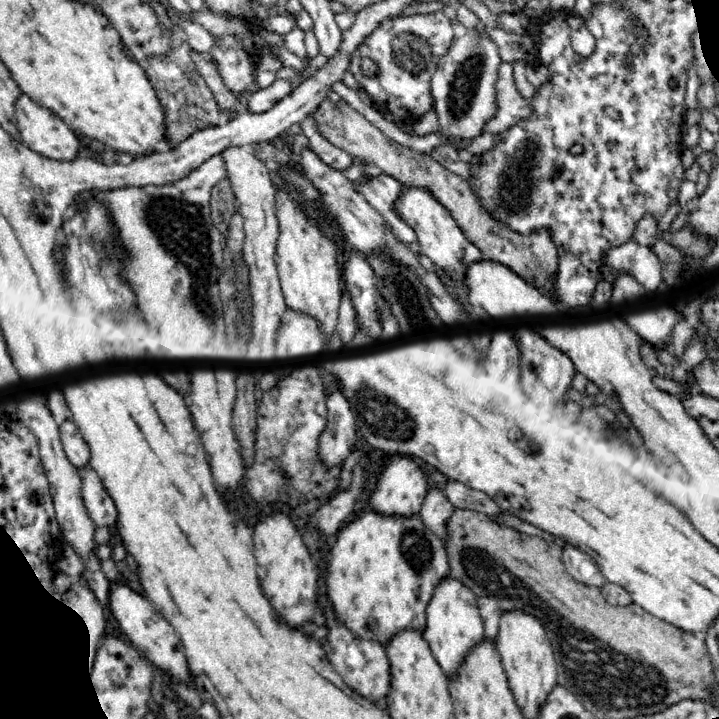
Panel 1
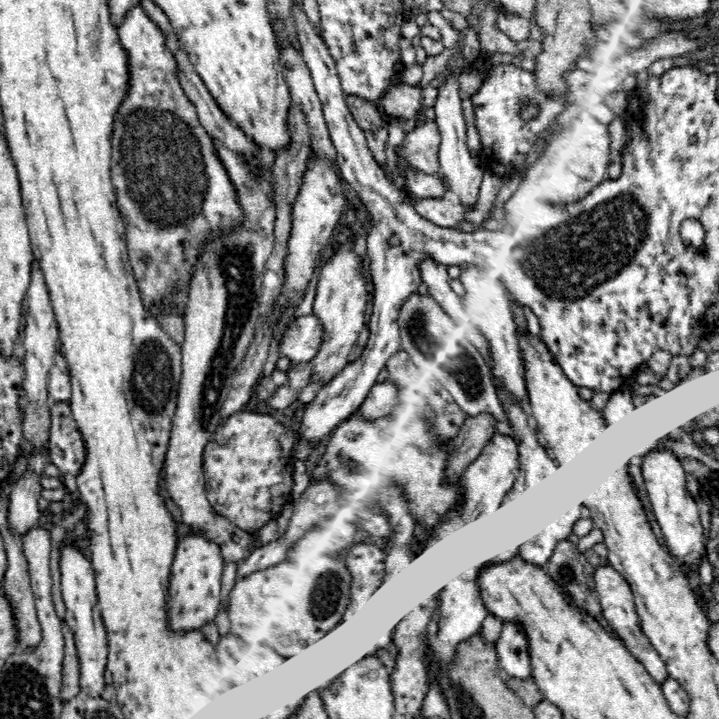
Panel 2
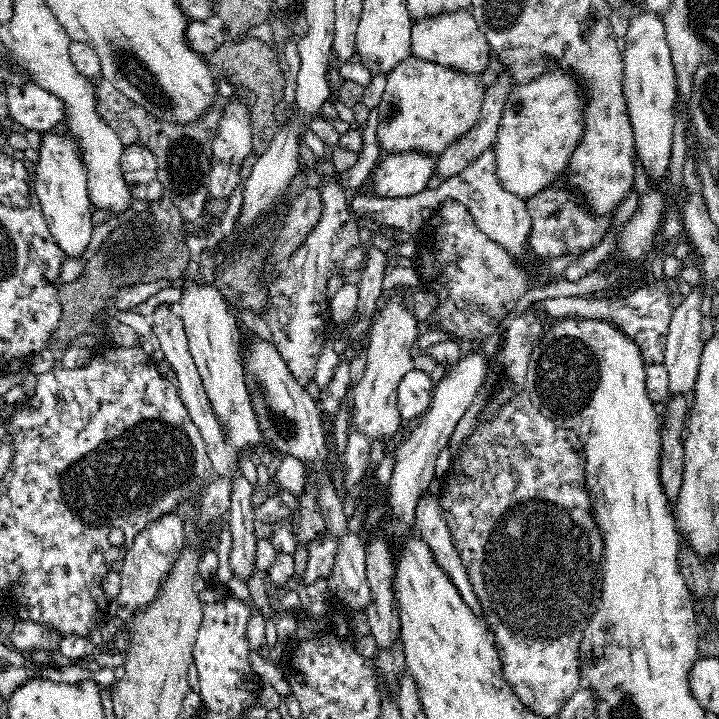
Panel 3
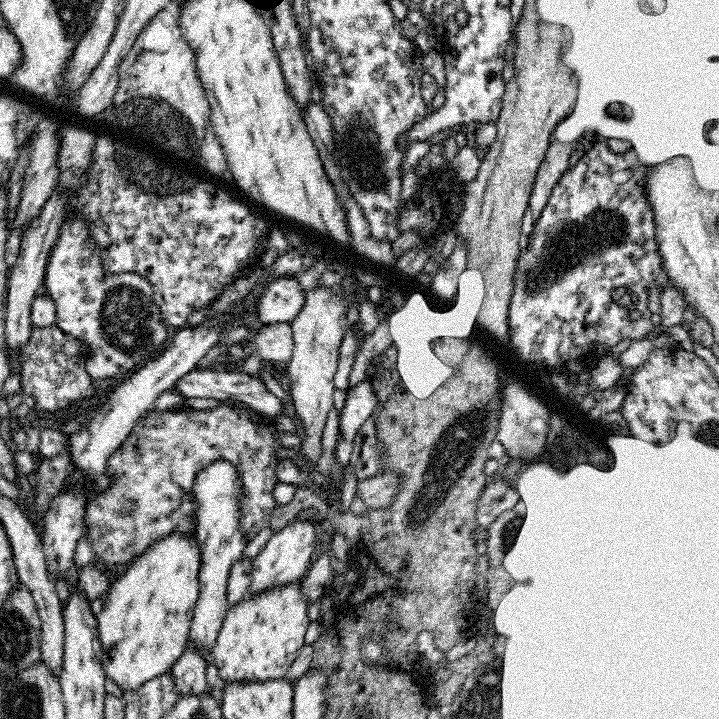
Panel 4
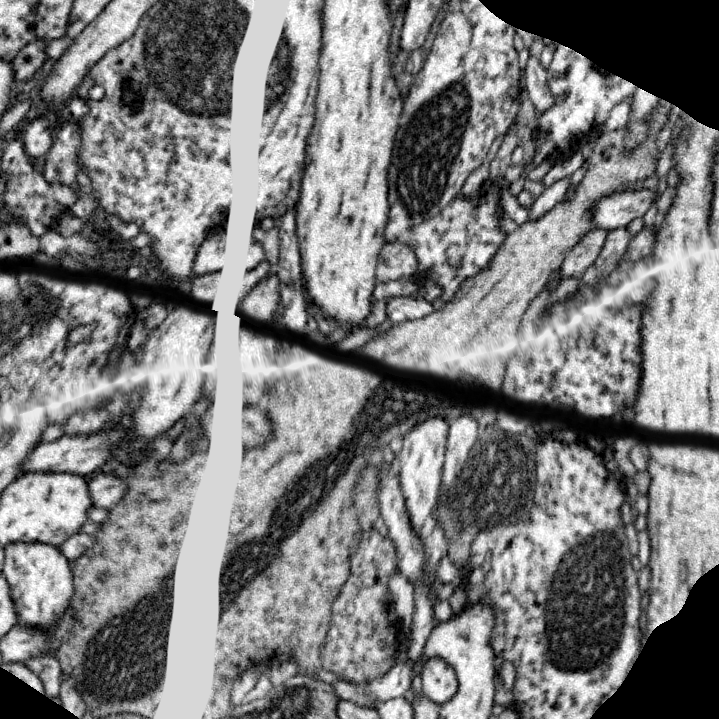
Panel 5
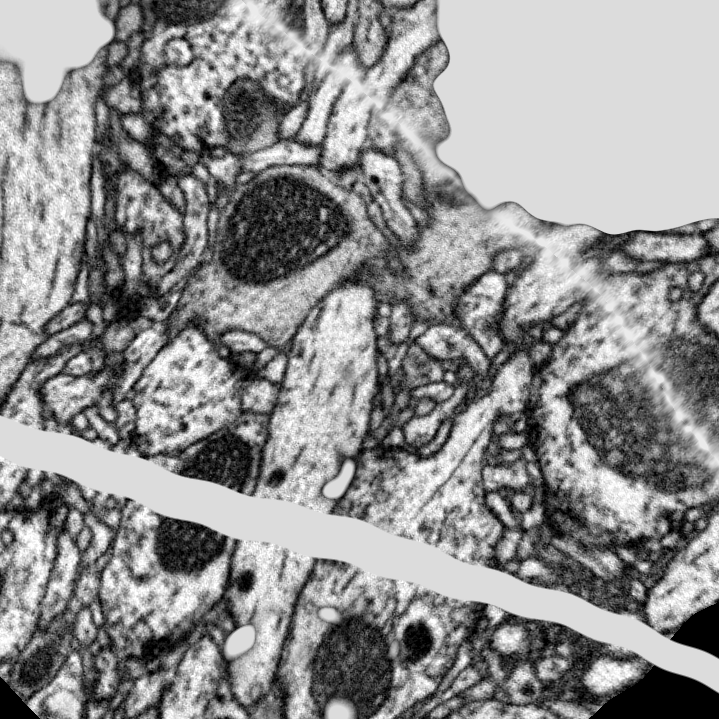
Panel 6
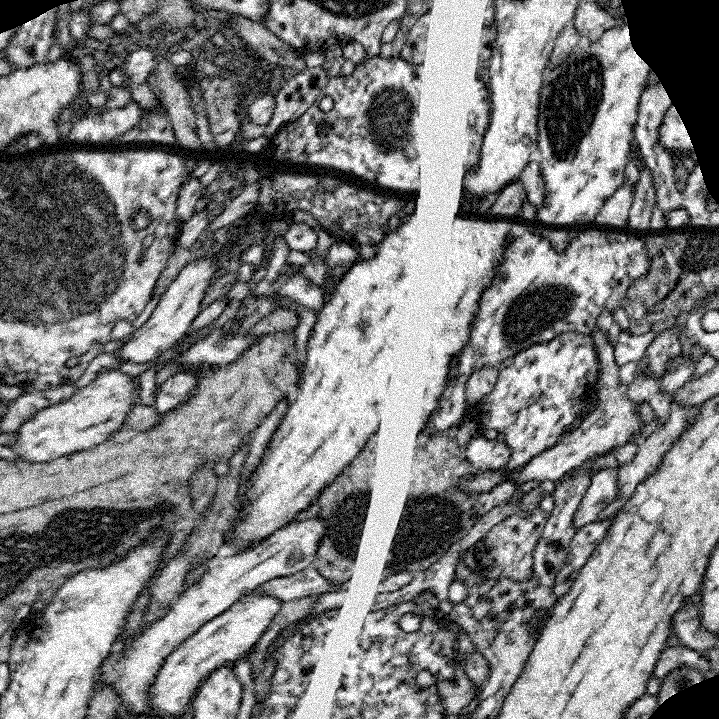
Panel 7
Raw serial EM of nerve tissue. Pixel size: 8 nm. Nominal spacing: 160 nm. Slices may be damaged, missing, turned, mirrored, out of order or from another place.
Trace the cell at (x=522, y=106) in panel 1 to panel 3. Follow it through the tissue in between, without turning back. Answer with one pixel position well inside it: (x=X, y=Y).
(x=154, y=550)

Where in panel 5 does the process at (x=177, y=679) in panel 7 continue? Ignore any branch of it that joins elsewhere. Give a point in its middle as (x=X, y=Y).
(x=420, y=461)

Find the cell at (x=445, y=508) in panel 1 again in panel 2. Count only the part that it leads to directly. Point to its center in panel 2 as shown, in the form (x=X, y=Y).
(x=367, y=561)

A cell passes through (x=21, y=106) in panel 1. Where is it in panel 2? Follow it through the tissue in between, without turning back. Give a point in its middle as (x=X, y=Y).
(x=170, y=188)

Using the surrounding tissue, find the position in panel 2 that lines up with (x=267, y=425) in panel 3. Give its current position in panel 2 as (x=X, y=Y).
(x=445, y=310)

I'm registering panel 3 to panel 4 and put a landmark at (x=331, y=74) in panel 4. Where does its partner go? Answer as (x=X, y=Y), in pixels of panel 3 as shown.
(x=361, y=654)

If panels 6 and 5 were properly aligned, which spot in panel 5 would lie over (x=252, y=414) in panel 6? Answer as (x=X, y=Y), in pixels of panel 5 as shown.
(x=398, y=245)

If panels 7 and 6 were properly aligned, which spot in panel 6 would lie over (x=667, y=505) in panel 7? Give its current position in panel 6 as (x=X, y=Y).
(x=22, y=337)

